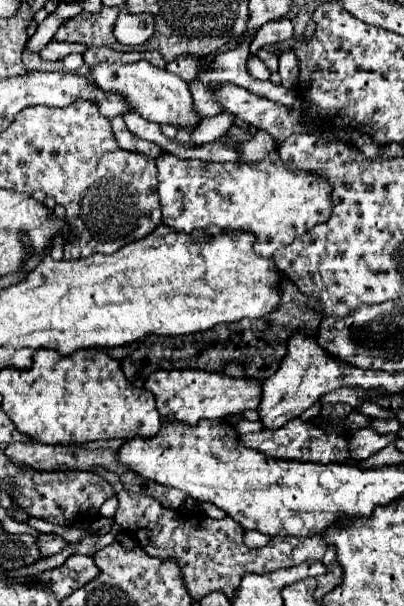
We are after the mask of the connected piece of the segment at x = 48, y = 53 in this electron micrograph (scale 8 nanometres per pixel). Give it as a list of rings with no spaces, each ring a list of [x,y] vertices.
[[[50,40],[44,48],[42,48],[42,52],[40,52],[40,56],[44,58],[44,60],[52,60],[52,62],[56,62],[56,60],[64,60],[68,54],[72,54],[72,52],[86,52],[88,50],[88,46],[84,46],[84,44],[72,44],[72,42],[58,42],[58,40]]]

